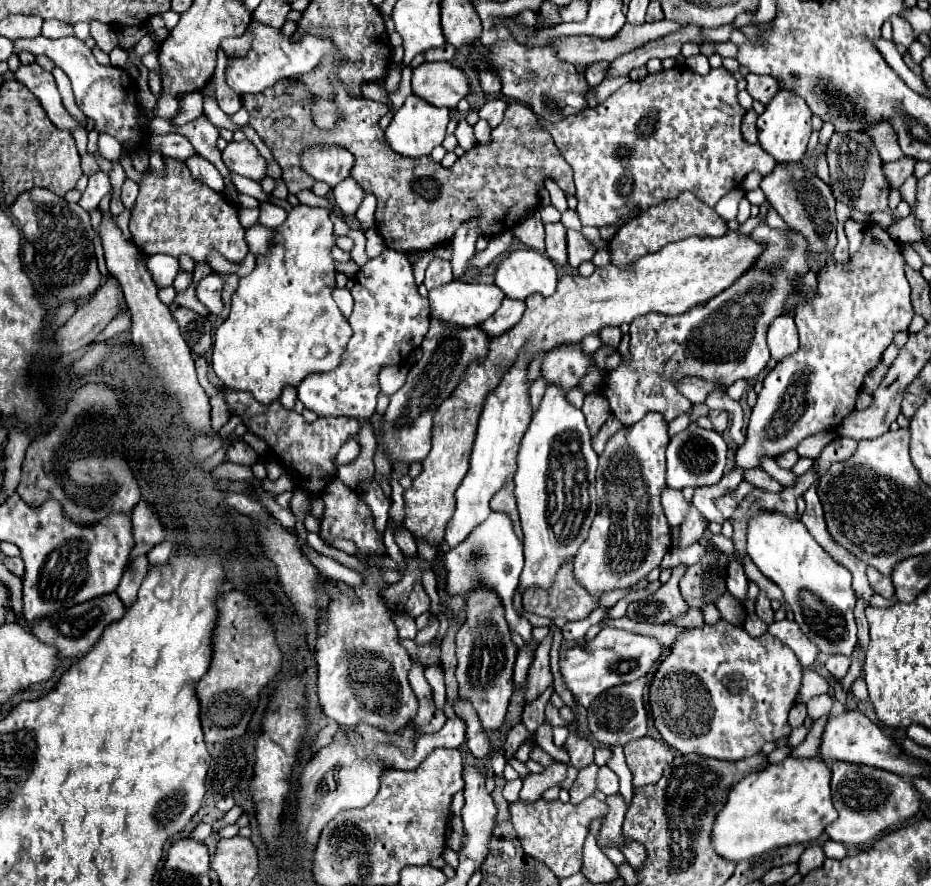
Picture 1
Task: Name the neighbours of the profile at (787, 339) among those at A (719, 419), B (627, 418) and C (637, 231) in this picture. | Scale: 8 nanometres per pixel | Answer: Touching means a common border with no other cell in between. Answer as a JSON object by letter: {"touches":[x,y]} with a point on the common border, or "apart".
{"A":"apart","B":{"touches":[766,334]},"C":"apart"}

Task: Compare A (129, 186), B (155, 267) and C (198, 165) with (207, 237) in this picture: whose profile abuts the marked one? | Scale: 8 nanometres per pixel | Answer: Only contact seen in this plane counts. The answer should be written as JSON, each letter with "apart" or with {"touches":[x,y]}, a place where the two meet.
{"A":{"touches":[136,197]},"B":{"touches":[163,253]},"C":{"touches":[201,181]}}

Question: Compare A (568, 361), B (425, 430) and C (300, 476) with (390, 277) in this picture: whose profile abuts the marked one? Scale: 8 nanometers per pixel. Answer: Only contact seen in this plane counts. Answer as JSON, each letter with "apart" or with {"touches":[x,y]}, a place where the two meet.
{"A":"apart","B":{"touches":[426,333]},"C":{"touches":[341,416]}}

